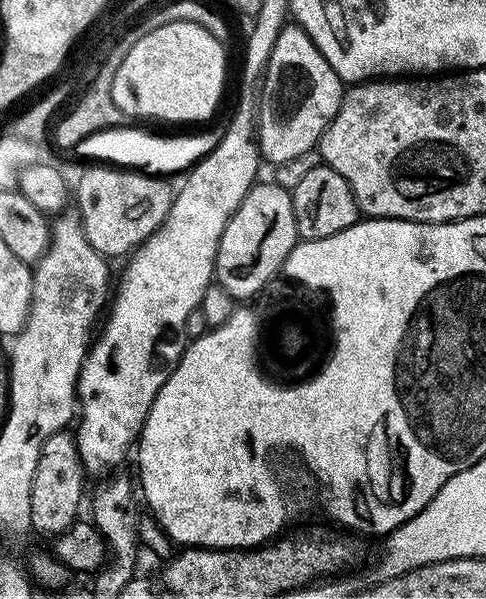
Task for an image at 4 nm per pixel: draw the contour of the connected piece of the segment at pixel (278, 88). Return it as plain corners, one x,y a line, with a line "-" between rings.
284,25
270,52
269,62
258,89
258,115
255,126
259,154
271,164
295,160
314,149
337,114
345,91
344,81
317,50
299,25

